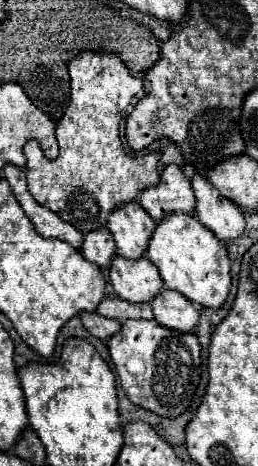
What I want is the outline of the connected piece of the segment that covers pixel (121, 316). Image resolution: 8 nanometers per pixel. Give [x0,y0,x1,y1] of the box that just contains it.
[96,297,152,321]

